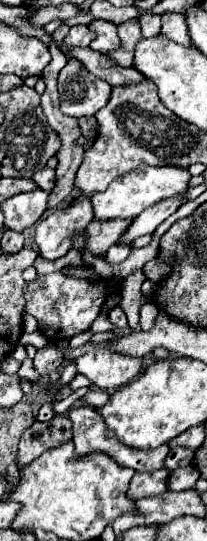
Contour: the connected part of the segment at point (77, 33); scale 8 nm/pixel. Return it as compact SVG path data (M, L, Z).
M72 26L68 36L64 38L64 42L72 48L76 46L90 46L90 42L96 38L96 34L88 28L88 26Z

